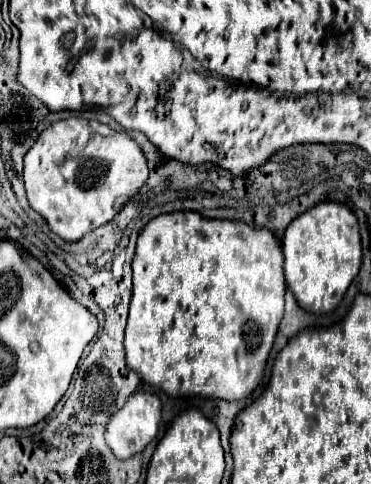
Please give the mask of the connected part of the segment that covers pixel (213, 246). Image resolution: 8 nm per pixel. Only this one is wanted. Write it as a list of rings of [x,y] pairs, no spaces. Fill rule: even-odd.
[[[191,210],[161,214],[153,218],[137,238],[137,250],[133,258],[133,296],[129,306],[129,322],[125,330],[125,352],[127,366],[135,370],[147,384],[163,390],[171,396],[205,396],[219,400],[241,400],[247,398],[263,380],[269,350],[273,346],[275,334],[279,330],[283,308],[285,308],[285,280],[283,280],[283,252],[277,238],[267,228],[255,228],[241,220],[209,220]]]

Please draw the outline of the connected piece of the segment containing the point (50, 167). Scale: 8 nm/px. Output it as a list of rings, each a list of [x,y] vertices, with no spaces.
[[[67,118],[49,124],[23,158],[25,192],[31,208],[45,218],[49,230],[65,242],[79,242],[87,232],[107,224],[127,204],[147,180],[147,162],[137,144],[97,120]]]

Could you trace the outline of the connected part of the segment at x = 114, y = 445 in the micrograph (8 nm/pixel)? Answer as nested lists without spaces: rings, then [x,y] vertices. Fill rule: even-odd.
[[[139,390],[137,394],[131,394],[127,398],[127,402],[121,410],[117,410],[113,414],[113,418],[109,420],[107,430],[105,430],[105,440],[107,440],[109,448],[113,450],[113,454],[117,458],[131,458],[131,456],[143,452],[145,446],[157,436],[159,420],[161,420],[161,402],[159,402],[159,398],[151,392]]]

